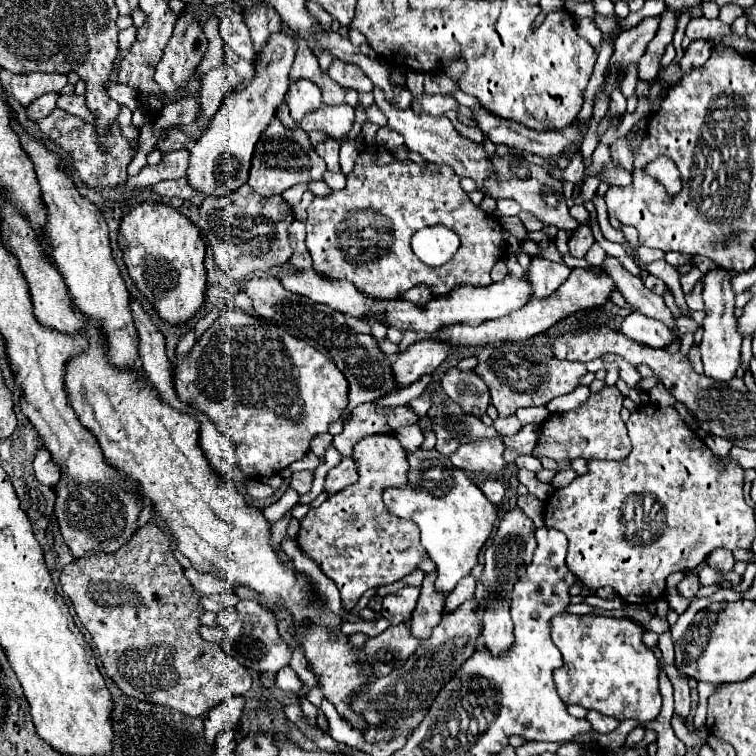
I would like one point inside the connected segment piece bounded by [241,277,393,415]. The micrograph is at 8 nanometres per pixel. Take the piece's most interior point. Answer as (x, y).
(368, 371)

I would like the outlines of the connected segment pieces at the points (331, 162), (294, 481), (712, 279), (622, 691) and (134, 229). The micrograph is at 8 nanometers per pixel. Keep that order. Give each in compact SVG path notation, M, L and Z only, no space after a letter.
M327 137L325 141L321 141L315 147L315 151L325 159L329 171L339 171L339 147L341 147L341 143L331 137Z
M311 471L293 473L293 477L291 477L291 489L297 491L297 495L305 495L305 493L311 491L311 481L313 481L313 473Z
M713 269L703 277L703 299L705 299L705 319L703 319L703 338L701 341L701 359L705 365L705 375L717 381L729 381L735 377L735 371L739 367L739 355L741 355L741 335L737 335L737 317L733 315L735 309L735 293L729 283L729 273L723 269Z
M559 613L551 619L551 641L563 655L563 667L553 671L559 697L567 705L581 705L587 711L599 711L601 715L615 717L619 721L633 717L639 723L653 721L661 711L661 695L657 689L659 665L655 653L643 643L647 629L627 617L603 617L603 615L571 615Z
M141 203L133 207L121 221L119 247L123 251L123 261L127 265L129 277L135 281L141 295L153 305L153 309L165 323L177 327L199 313L205 303L207 291L207 269L203 265L205 241L199 237L199 229L185 215L165 203Z

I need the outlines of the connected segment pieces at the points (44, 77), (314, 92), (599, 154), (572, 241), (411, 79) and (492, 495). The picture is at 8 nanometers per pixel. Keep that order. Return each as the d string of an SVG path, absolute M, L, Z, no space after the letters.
M27 73L13 75L11 79L11 95L23 105L31 105L37 97L55 91L59 93L67 85L67 75L47 75L47 73Z
M299 79L297 83L289 85L287 105L289 105L293 121L299 125L303 117L317 111L323 105L321 103L321 89L309 79Z
M599 143L595 153L593 153L593 161L591 161L591 167L586 171L586 177L591 177L591 175L597 175L600 171L603 171L603 167L611 161L609 157L609 147Z
M581 225L570 235L568 241L569 253L575 255L575 257L583 257L593 243L595 243L595 239L591 235L591 229L587 225Z
M411 71L407 75L407 87L413 91L413 95L421 95L423 93L423 73L421 71Z
M481 479L477 481L477 487L485 493L485 497L493 503L499 503L503 499L503 493L505 493L505 483L501 479Z

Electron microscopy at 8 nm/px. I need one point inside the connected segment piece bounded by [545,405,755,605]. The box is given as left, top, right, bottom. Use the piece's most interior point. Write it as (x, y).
(667, 506)

